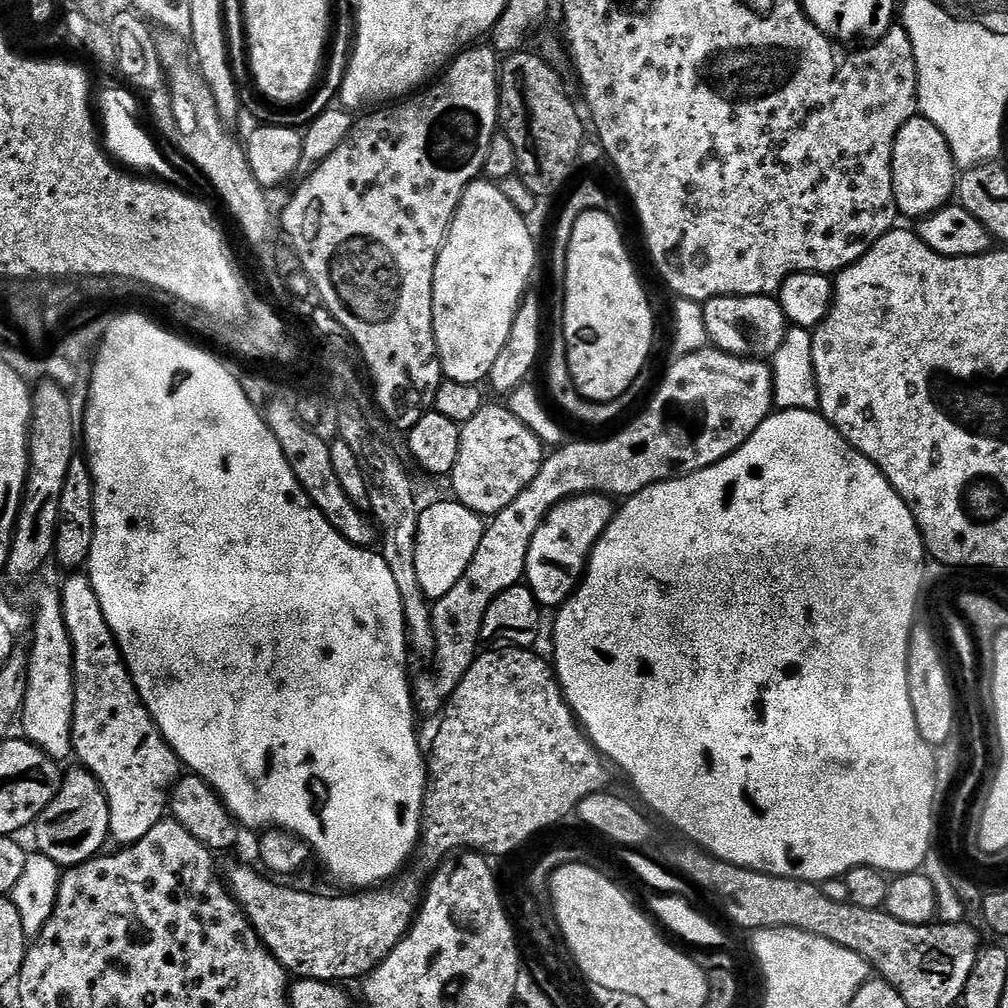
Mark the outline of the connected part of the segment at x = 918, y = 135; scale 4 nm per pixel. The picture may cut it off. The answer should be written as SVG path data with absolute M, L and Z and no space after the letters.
M913 116L906 126L902 126L902 130L898 130L892 151L892 189L897 213L901 217L923 218L934 214L939 208L947 208L951 201L948 199L956 196L957 183L956 159L942 130L938 130L938 126L924 116Z

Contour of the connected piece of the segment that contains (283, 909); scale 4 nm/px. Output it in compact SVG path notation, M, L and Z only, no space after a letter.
M236 864L228 876L226 872L226 883L260 941L289 974L305 980L345 982L367 977L412 927L422 904L422 884L420 888L408 875L387 886L344 894L348 896L319 896L287 888L287 883L277 882L263 871L255 872L248 864Z

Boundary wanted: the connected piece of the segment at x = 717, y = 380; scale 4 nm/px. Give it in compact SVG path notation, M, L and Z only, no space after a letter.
M715 346L686 353L674 360L676 361L669 366L660 389L653 394L648 409L629 428L622 429L617 436L612 436L609 440L580 440L577 444L568 442L549 451L534 482L530 482L530 486L526 486L526 490L522 490L522 494L518 494L518 498L514 498L514 502L510 502L506 510L487 521L482 542L478 550L474 550L474 558L466 574L460 579L458 586L454 586L454 590L450 590L450 594L446 594L441 600L435 601L432 608L433 630L437 638L434 655L436 672L430 673L429 676L415 677L414 703L421 713L439 713L447 705L452 691L462 682L466 670L470 670L470 666L476 661L482 648L480 635L486 610L490 610L498 594L510 590L510 586L525 579L524 571L526 558L530 554L530 542L534 534L538 534L538 526L542 526L542 522L554 506L558 506L563 500L569 500L572 496L589 494L627 498L655 484L677 480L680 476L689 476L698 470L706 470L722 458L737 452L748 441L750 434L754 434L754 430L762 426L764 419L772 415L776 399L772 393L771 363L760 358L732 356Z

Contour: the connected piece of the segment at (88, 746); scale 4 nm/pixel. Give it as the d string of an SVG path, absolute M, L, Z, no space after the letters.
M72 574L68 581L65 582L64 588L59 589L60 601L64 603L64 617L68 620L68 630L72 634L72 650L74 652L74 666L72 674L76 677L76 697L74 698L74 714L72 715L72 750L77 760L83 767L88 769L91 776L100 783L102 790L108 799L110 806L110 830L109 837L113 841L117 840L117 845L127 846L138 842L142 838L146 838L146 834L150 834L150 830L154 830L154 826L158 826L158 822L165 819L168 812L168 798L175 786L176 781L182 775L182 765L176 756L176 751L168 745L166 738L158 730L158 726L154 722L154 718L149 714L148 708L140 700L138 690L132 681L132 675L128 672L128 667L124 665L124 656L120 653L120 647L116 644L114 634L110 630L110 626L106 622L106 618L102 614L102 606L98 602L98 594L94 594L94 586L88 580L87 575Z

